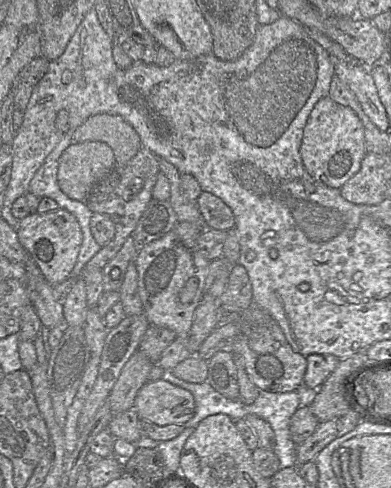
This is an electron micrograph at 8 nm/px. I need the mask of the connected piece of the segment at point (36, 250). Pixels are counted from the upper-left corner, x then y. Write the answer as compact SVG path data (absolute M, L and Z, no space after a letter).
M63 208L47 213L32 213L20 221L17 235L51 285L61 283L70 276L83 240L79 222L72 213Z

